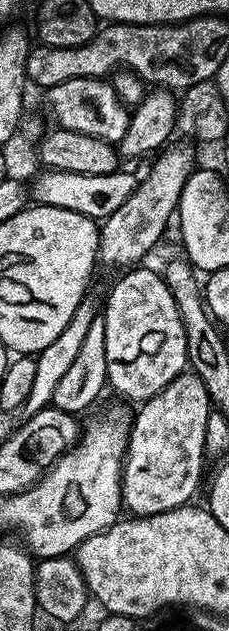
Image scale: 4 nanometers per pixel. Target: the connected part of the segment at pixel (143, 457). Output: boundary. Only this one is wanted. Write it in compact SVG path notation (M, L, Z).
M184 373L173 377L161 393L147 399L138 408L131 419L131 429L127 437L127 455L123 459L123 507L132 516L156 515L169 509L186 507L192 502L195 490L205 479L205 429L213 404L201 377L193 373Z

